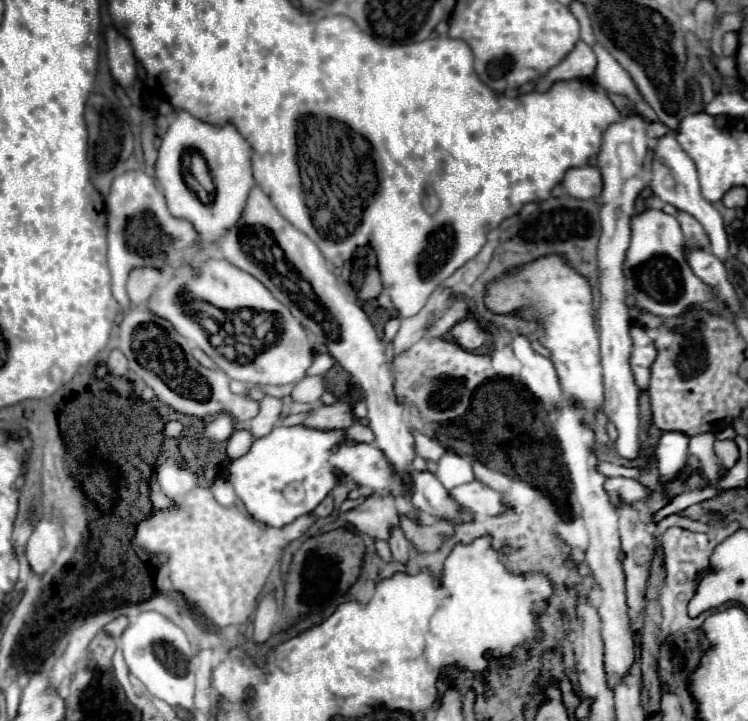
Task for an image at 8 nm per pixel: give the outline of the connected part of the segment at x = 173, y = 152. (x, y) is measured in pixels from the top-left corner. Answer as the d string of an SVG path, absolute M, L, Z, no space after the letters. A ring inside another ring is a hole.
M179 112L171 122L167 134L163 136L163 142L159 146L159 158L155 164L155 180L167 200L169 212L175 218L183 218L189 224L193 224L201 244L219 240L229 228L233 228L241 220L243 208L247 204L247 196L255 186L251 156L253 156L253 150L249 142L235 130L233 124L225 124L223 128L209 126L193 118L189 112ZM185 148L199 150L209 164L209 170L215 182L215 200L211 204L201 204L197 194L191 192L181 178L181 154Z

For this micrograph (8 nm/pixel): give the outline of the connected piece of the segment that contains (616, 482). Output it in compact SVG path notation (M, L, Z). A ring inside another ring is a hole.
M607 478L603 486L615 508L621 508L627 502L631 504L631 502L637 502L649 496L649 490L631 478Z

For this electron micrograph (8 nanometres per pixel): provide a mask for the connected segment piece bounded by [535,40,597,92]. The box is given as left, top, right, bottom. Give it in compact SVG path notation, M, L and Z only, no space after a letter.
M577 42L575 48L557 64L553 66L553 70L549 70L535 86L535 90L545 92L553 82L557 80L571 80L571 78L589 78L593 76L597 66L597 58L591 46L587 46L585 42Z

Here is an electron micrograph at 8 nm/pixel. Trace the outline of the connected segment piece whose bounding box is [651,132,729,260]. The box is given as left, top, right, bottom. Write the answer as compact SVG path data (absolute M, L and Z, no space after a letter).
M667 132L663 138L657 140L657 146L653 150L653 164L651 164L651 190L667 204L673 204L677 210L687 212L691 216L695 216L703 228L709 234L709 252L713 252L719 260L727 260L729 252L727 252L727 232L725 232L725 224L721 214L713 208L711 202L707 202L701 196L699 190L699 178L697 178L697 168L693 166L693 160L685 154L685 150L681 148L681 144L677 142L673 132Z

